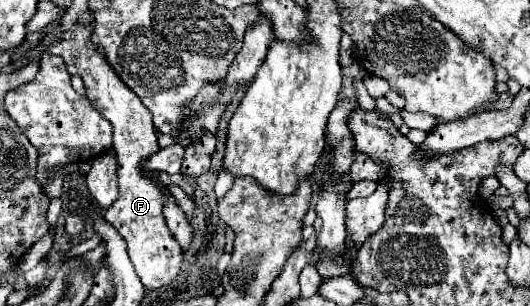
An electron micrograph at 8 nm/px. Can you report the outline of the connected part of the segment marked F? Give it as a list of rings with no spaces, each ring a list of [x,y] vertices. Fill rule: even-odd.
[[[74,25],[70,31],[62,35],[62,39],[54,47],[42,47],[48,53],[54,53],[64,59],[68,73],[82,77],[86,85],[86,95],[92,101],[92,105],[112,123],[114,127],[114,153],[116,153],[116,165],[118,165],[118,201],[114,201],[114,207],[110,207],[104,213],[104,219],[124,237],[128,245],[130,259],[134,263],[134,269],[148,289],[160,289],[166,287],[170,281],[176,279],[180,265],[182,265],[182,247],[170,233],[166,219],[162,215],[164,203],[166,203],[166,191],[158,185],[156,175],[144,169],[144,161],[148,161],[154,153],[160,151],[158,137],[154,133],[152,115],[146,111],[142,101],[132,93],[118,75],[110,69],[110,65],[102,59],[98,51],[94,51],[94,45],[90,45],[90,27]]]

